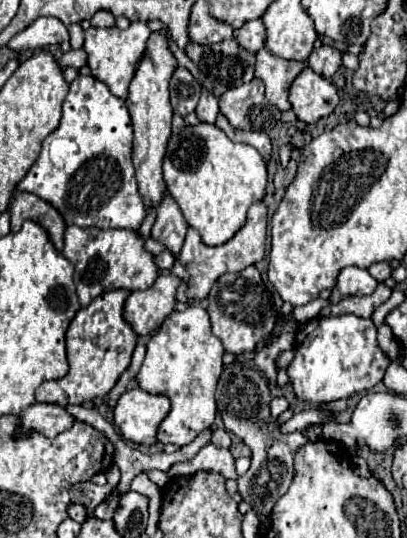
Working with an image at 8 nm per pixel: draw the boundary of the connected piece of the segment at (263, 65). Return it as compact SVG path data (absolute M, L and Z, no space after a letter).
M259 49L255 53L255 77L265 83L265 97L271 105L275 105L279 111L287 111L291 105L287 101L289 87L293 79L305 69L305 63L297 61L283 61L281 57L275 57L267 53L267 49Z

